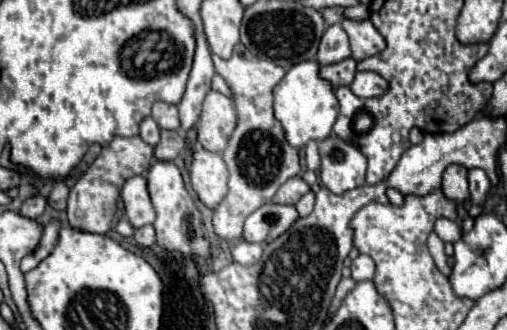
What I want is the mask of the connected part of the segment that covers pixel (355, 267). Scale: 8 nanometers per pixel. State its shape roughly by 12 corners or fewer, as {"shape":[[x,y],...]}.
{"shape":[[358,255],[352,261],[352,279],[366,281],[376,273],[374,259]]}

